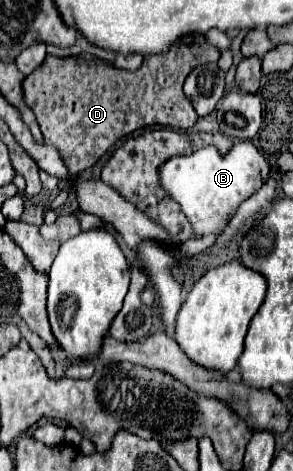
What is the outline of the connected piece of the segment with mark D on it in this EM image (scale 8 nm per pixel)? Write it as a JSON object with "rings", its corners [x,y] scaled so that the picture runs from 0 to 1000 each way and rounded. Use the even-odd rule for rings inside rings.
{"rings":[[[669,70],[621,74],[560,113],[491,121],[491,134],[464,151],[403,146],[396,138],[362,134],[314,117],[259,117],[259,121],[157,117],[150,134],[82,168],[75,193],[82,193],[89,223],[116,236],[137,261],[157,308],[177,308],[205,321],[205,333],[218,338],[218,350],[232,355],[239,372],[259,376],[287,359],[314,355],[403,295],[444,287],[471,270],[580,265],[608,274],[648,274],[669,261],[676,244],[621,193],[628,168],[669,138],[696,138],[710,134],[710,125],[744,125],[744,121],[751,108],[724,100],[696,83],[696,74],[669,74]]]}

